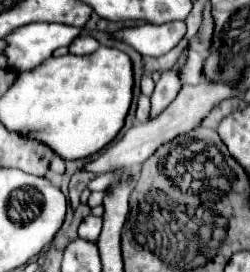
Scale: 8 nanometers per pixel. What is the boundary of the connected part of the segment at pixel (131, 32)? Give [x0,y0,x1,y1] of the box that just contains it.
[109,22,185,56]

